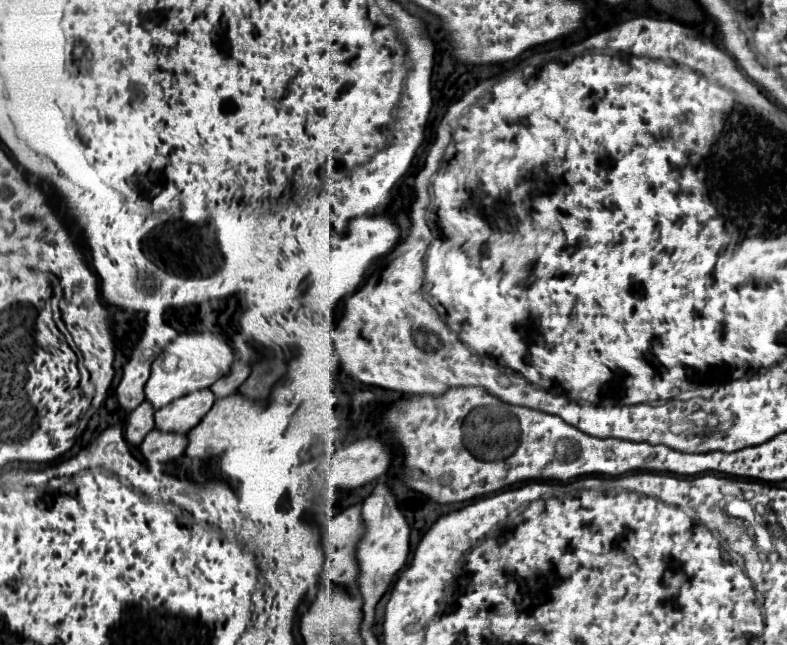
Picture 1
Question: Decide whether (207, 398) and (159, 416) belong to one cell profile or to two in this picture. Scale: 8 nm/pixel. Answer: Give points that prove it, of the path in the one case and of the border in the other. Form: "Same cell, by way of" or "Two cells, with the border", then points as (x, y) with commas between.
Same cell, by way of (165, 414)

